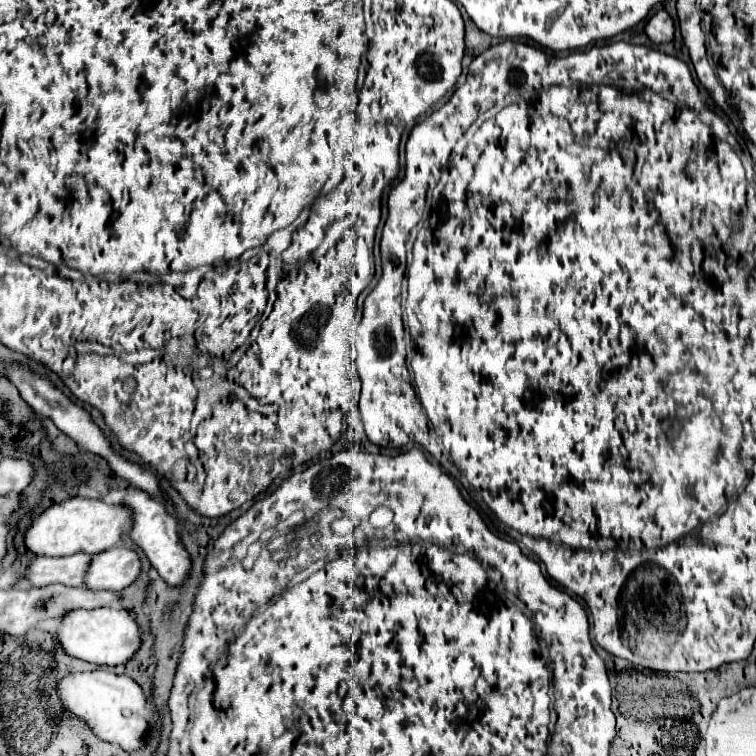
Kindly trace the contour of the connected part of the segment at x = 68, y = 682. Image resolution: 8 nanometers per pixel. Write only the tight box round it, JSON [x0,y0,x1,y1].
[56,670,156,752]

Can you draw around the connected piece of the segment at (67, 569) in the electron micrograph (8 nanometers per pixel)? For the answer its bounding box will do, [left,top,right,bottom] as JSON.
[24,554,88,586]

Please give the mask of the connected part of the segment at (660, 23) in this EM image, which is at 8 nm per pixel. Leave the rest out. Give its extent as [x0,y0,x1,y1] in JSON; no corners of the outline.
[646,10,674,44]

